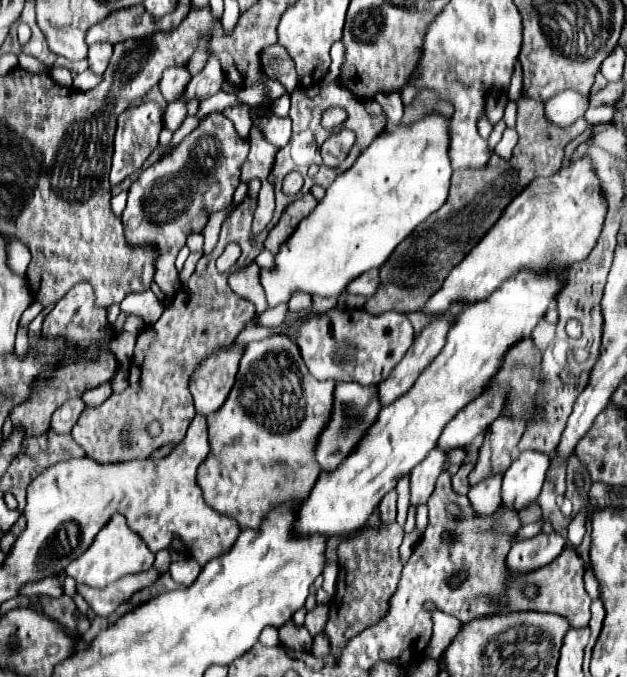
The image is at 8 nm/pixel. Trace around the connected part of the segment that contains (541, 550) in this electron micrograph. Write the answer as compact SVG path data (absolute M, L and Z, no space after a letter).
M540 533L532 539L516 541L506 557L506 569L510 575L524 575L554 561L564 551L566 539L560 533Z

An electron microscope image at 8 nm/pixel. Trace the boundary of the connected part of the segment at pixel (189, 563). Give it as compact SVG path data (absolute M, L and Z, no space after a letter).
M180 559L180 561L174 561L170 565L170 575L172 575L172 579L178 585L188 587L200 575L200 569L202 567L196 561L192 561L192 559Z

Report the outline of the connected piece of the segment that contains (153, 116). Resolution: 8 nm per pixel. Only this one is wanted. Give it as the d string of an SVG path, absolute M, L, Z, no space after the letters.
M152 101L136 105L136 107L130 107L118 117L112 171L110 171L110 185L118 185L128 175L132 175L136 169L142 167L142 163L148 159L148 155L158 147L158 135L160 135L162 127L164 127L162 125L162 111Z

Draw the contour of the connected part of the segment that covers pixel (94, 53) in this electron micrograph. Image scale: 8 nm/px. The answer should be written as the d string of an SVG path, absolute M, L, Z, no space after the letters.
M108 41L98 42L88 49L89 69L94 75L102 75L106 65L109 64L112 57L112 45L108 45Z

